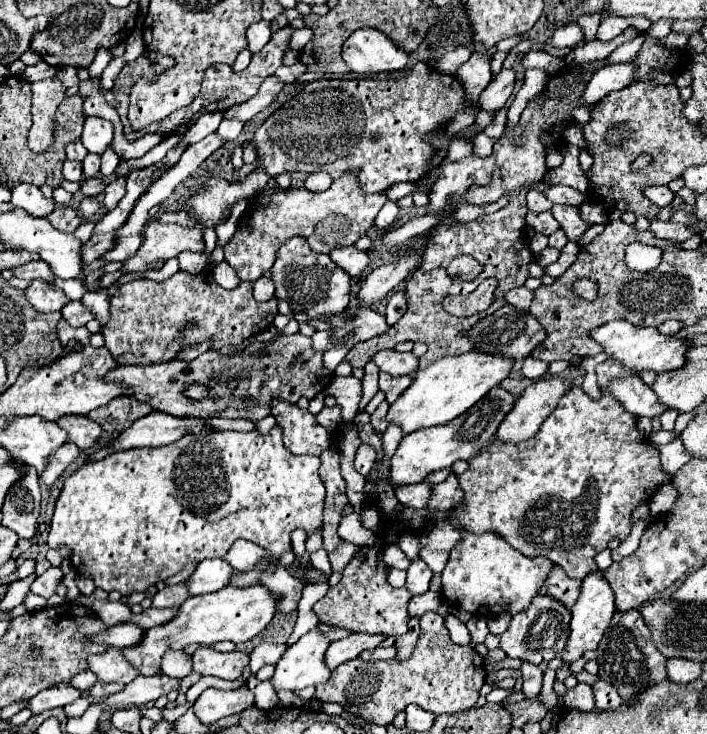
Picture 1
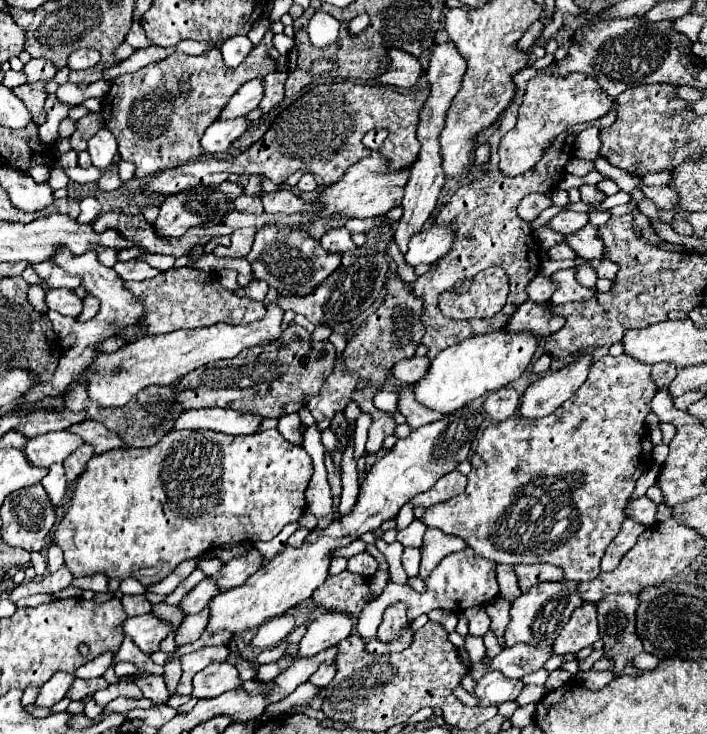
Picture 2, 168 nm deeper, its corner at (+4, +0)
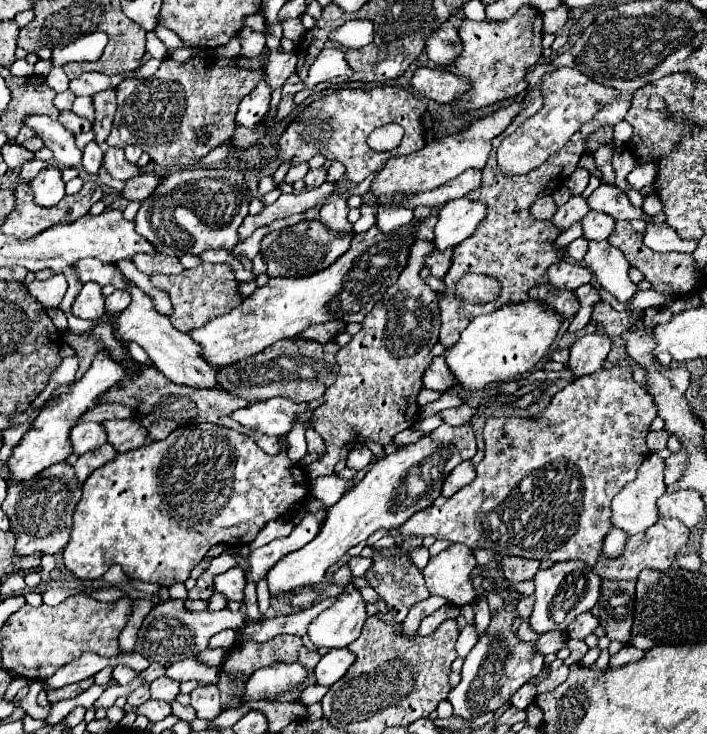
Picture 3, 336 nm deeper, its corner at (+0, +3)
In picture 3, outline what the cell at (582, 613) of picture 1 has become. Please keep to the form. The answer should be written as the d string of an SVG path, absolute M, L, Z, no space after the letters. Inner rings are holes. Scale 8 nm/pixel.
M583 613L583 615L575 617L573 623L569 623L567 637L569 639L585 639L587 635L591 635L595 631L597 625L599 625L597 617L593 617L591 613Z

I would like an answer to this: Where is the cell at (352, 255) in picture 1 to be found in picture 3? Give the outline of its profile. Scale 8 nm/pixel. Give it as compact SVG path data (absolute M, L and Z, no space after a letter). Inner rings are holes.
M333 195L329 199L329 203L321 209L319 221L325 223L325 227L329 227L331 231L337 231L337 233L351 231L353 225L347 221L347 213L349 213L349 207L347 207L345 199L339 197L339 195Z

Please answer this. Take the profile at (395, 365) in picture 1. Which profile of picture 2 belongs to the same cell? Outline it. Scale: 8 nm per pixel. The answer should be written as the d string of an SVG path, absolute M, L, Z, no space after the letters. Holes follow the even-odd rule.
M415 356L413 360L405 360L405 362L399 362L397 366L393 366L393 376L401 382L401 384L407 384L407 386L413 386L417 384L421 378L425 378L427 370L429 370L429 364L431 360L429 358L419 358Z

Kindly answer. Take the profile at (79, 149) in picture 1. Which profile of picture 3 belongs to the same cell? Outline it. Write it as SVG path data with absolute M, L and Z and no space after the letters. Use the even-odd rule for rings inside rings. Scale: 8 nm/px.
M109 89L109 91L95 93L93 107L95 107L95 121L93 121L95 141L99 145L103 145L111 131L111 123L113 123L113 115L115 115L115 91Z

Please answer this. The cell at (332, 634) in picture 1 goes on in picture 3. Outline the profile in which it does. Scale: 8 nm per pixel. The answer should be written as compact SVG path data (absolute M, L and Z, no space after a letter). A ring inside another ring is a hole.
M455 543L429 561L425 567L425 585L431 595L445 597L457 607L469 605L479 595L471 577L475 567L473 551Z

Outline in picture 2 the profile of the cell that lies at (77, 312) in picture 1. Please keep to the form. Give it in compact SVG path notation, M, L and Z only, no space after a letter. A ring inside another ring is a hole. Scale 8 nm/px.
M85 296L85 300L83 300L83 312L79 314L79 322L87 322L87 320L91 320L97 312L99 312L99 300L95 298L95 296Z

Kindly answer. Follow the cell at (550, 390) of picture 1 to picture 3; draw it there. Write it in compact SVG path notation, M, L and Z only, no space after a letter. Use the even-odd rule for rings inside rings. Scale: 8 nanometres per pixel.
M587 333L575 341L569 351L569 371L575 377L595 373L605 363L611 349L611 339L601 333Z

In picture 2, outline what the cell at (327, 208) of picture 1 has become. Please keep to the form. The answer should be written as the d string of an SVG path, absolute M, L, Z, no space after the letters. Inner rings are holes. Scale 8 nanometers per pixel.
M381 152L369 154L367 158L359 160L355 166L351 166L339 182L335 182L333 186L327 186L327 190L323 190L319 194L319 200L323 202L325 210L317 214L319 222L311 228L305 228L305 230L309 230L309 234L313 234L315 238L321 238L327 230L345 226L347 218L353 218L353 216L367 216L367 218L385 216L391 208L401 206L403 190L405 190L409 176L411 176L411 168L389 172L389 160ZM333 212L339 212L339 218L331 218Z

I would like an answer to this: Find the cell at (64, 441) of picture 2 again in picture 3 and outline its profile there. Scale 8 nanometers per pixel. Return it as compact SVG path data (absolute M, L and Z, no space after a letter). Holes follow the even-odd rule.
M77 423L69 433L69 439L75 455L83 455L107 441L105 429L101 427L101 423Z

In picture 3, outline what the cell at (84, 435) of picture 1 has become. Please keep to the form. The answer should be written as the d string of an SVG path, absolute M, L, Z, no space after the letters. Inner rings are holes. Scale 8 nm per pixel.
M111 419L111 421L103 421L105 433L107 433L107 441L119 451L131 451L141 447L147 441L147 431L131 421L131 419Z

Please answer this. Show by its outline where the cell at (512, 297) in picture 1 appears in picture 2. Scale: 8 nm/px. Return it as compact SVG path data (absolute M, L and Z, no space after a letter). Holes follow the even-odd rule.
M537 274L537 276L533 278L533 282L529 284L529 300L545 304L545 302L551 300L551 296L553 296L555 290L557 290L557 284L555 284L549 276Z

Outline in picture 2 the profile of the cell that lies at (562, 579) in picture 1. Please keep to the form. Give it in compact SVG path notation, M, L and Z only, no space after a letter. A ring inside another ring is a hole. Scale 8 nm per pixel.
M517 564L513 566L515 568L515 574L517 574L517 580L519 580L519 588L521 592L525 592L529 586L537 584L537 582L557 582L563 578L563 570L553 566L553 564Z

